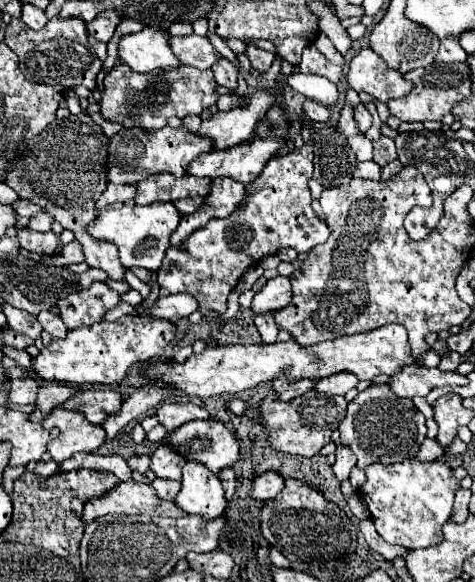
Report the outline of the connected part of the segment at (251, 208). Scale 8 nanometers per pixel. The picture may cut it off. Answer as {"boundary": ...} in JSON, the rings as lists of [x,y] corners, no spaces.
{"boundary":[[[313,141],[305,143],[301,149],[295,149],[287,153],[285,157],[273,157],[269,165],[265,165],[261,177],[257,181],[251,181],[247,185],[249,197],[237,207],[229,217],[225,219],[211,219],[205,227],[193,231],[187,239],[183,239],[181,249],[169,247],[169,251],[163,257],[161,267],[161,287],[169,289],[171,293],[193,293],[201,305],[201,313],[207,309],[215,309],[223,313],[227,309],[227,295],[233,291],[233,287],[239,283],[241,275],[257,265],[263,257],[275,255],[279,249],[293,247],[297,253],[311,251],[315,245],[325,243],[331,235],[329,225],[311,209],[311,191],[307,181],[313,175]]]}

